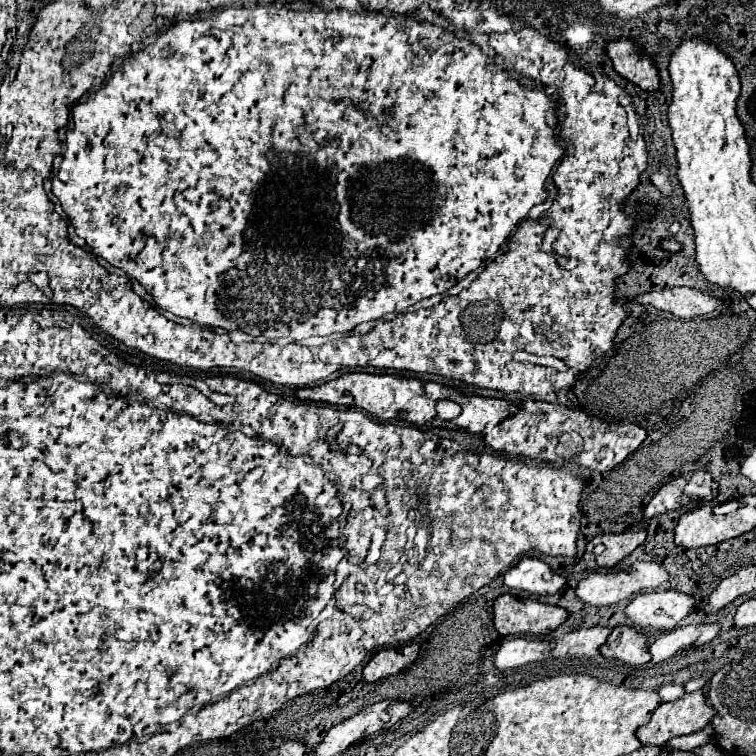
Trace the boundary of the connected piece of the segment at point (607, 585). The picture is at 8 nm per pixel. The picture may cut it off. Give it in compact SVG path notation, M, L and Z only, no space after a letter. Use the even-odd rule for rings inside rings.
M634 561L628 571L594 571L576 585L576 595L584 603L604 607L636 593L650 591L668 583L668 573L658 563Z

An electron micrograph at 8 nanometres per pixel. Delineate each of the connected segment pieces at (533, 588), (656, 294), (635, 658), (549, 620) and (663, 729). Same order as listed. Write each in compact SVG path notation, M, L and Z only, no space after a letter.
M522 557L504 575L504 585L510 589L522 589L534 595L556 593L566 584L566 579L554 573L544 561L534 557Z
M672 287L664 291L652 291L638 295L638 303L668 311L680 319L692 319L706 315L718 307L718 299L690 287Z
M618 625L612 629L608 641L600 647L600 653L604 657L616 657L628 665L648 663L650 661L648 635L634 627Z
M500 595L494 601L494 627L500 635L546 635L566 621L562 607L534 599Z
M702 691L684 693L676 701L660 703L650 721L636 731L642 745L666 745L672 737L696 733L714 717L714 709L706 705Z

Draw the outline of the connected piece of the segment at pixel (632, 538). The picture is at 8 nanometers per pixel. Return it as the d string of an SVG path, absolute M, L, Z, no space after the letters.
M646 531L620 533L620 535L598 535L596 545L602 545L602 553L598 555L598 565L614 567L626 555L630 555L644 539L646 539Z

